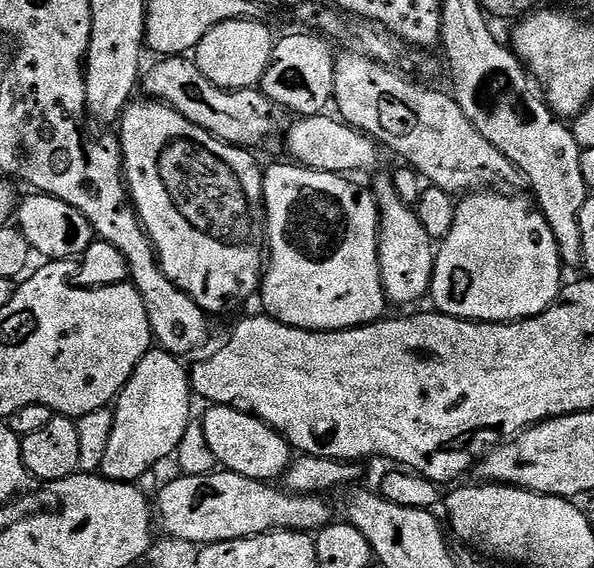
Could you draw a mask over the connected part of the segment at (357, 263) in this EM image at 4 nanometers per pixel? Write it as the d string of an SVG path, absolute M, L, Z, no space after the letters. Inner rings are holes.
M295 162L276 163L272 168L264 171L264 221L266 224L266 270L258 292L258 299L264 302L263 310L271 318L298 329L307 331L346 331L350 327L365 327L367 323L377 322L385 314L386 300L382 281L380 280L380 266L378 265L378 241L380 240L380 207L376 203L375 194L371 190L363 191L351 183L351 178L335 175L325 171L312 171L308 167L301 167Z

